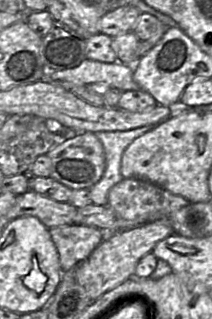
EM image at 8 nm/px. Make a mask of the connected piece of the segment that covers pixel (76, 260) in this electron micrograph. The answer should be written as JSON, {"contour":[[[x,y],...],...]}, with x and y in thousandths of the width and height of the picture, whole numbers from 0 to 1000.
{"contour":[[[382,702],[288,705],[231,724],[278,793],[297,853],[410,812],[500,743],[476,718]]]}

